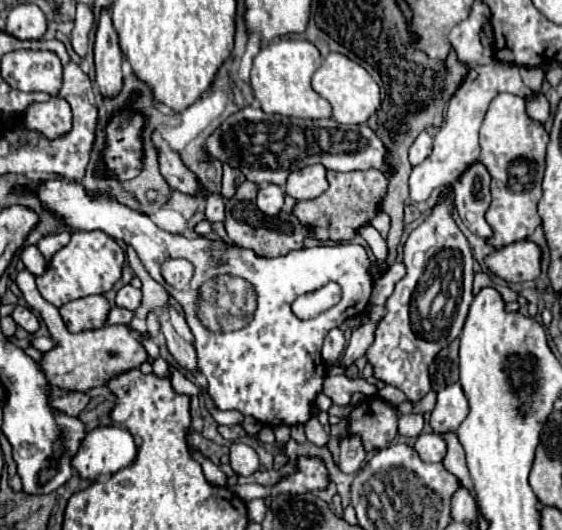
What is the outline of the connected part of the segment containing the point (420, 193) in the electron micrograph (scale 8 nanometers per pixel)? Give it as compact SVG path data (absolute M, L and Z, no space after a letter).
M489 62L485 66L475 66L469 68L463 84L459 90L453 94L449 108L447 108L447 118L441 124L439 132L435 134L433 142L433 152L429 158L425 158L421 164L413 166L411 178L409 178L409 196L411 200L427 200L429 194L443 184L453 184L481 154L479 148L479 126L485 118L485 112L489 108L489 102L499 94L499 92L513 92L519 96L531 96L531 90L523 86L519 68L517 66L507 66L503 62Z

